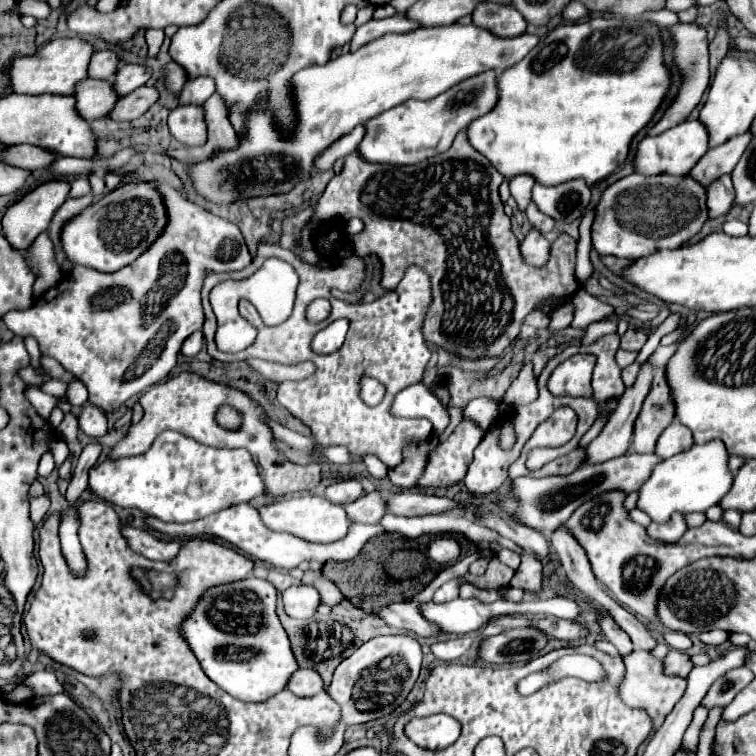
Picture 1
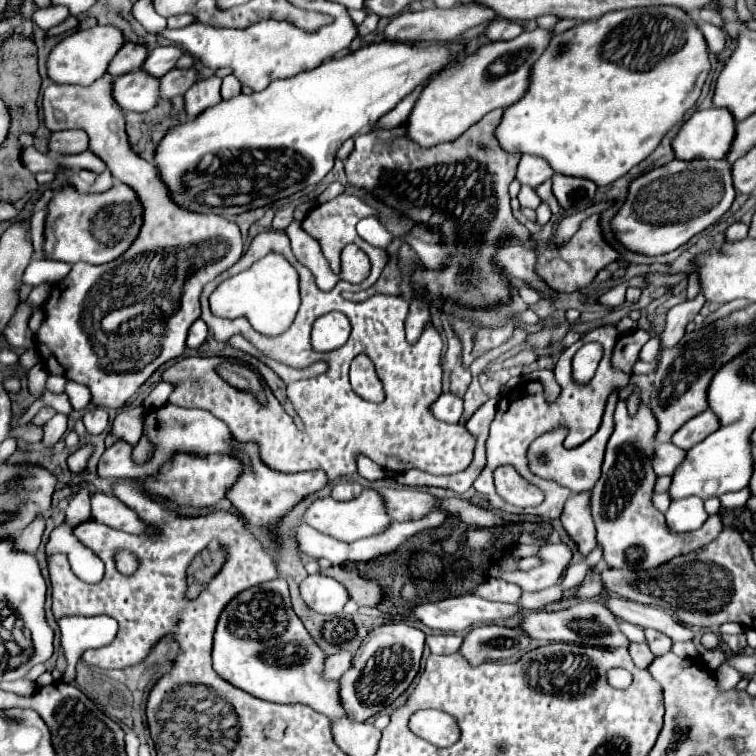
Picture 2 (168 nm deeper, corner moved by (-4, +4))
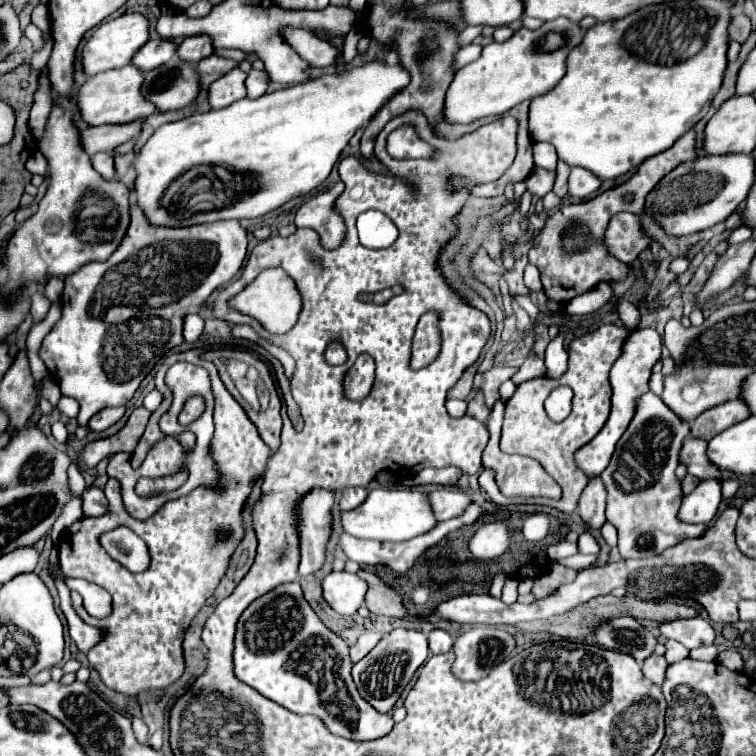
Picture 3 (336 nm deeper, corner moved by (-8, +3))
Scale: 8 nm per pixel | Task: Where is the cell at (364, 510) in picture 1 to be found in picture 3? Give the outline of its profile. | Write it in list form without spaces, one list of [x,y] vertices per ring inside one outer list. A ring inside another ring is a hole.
[[[443,487],[443,489],[437,489],[431,493],[431,505],[433,505],[439,521],[463,515],[471,503],[473,503],[473,499],[459,489]]]

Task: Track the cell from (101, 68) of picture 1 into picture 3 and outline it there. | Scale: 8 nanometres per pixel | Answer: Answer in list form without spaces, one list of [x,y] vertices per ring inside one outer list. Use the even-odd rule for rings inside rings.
[[[151,39],[143,49],[139,49],[139,55],[135,55],[133,65],[143,71],[151,71],[175,57],[177,47],[179,45],[173,39]]]

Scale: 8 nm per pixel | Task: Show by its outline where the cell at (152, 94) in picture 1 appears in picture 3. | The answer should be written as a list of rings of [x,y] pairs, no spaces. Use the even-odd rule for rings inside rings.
[[[221,55],[205,57],[203,61],[197,63],[197,69],[199,69],[199,75],[201,75],[203,87],[209,87],[215,79],[223,77],[227,71],[231,71],[231,69],[237,67],[237,65],[239,65],[239,61],[227,59],[227,57],[221,57]]]

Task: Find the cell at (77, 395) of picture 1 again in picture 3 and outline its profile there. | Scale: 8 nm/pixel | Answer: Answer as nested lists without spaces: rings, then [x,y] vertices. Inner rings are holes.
[[[61,397],[59,403],[57,403],[57,409],[59,409],[63,415],[67,415],[67,417],[77,417],[77,413],[79,413],[79,403],[77,403],[75,399],[71,399],[71,397]]]

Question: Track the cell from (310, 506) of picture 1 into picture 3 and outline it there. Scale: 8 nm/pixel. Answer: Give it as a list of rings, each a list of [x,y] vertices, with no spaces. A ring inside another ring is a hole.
[[[401,484],[390,487],[375,487],[369,491],[367,499],[359,509],[341,513],[343,529],[359,539],[377,539],[377,541],[409,541],[417,535],[431,531],[437,525],[435,513],[429,503],[429,495],[423,491],[404,487]]]

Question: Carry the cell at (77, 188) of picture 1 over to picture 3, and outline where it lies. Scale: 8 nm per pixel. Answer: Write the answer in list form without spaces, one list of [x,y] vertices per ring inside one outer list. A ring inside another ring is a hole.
[[[97,153],[91,157],[93,161],[93,167],[107,179],[113,179],[115,177],[115,167],[113,167],[113,157],[109,153]]]

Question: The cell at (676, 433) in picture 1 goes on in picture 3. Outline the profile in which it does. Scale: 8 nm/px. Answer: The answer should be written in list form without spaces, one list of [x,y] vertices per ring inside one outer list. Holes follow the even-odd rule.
[[[737,397],[733,401],[725,401],[721,405],[715,405],[715,409],[707,409],[701,413],[693,425],[691,425],[691,435],[703,437],[703,439],[713,439],[717,433],[723,429],[747,419],[751,415],[747,403],[743,397]]]

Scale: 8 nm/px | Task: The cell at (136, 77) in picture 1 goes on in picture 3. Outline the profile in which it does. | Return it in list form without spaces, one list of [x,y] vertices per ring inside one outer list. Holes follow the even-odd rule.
[[[193,35],[193,37],[187,37],[179,45],[177,55],[185,61],[199,63],[203,57],[209,57],[213,51],[215,51],[215,47],[213,47],[213,41],[209,35]]]

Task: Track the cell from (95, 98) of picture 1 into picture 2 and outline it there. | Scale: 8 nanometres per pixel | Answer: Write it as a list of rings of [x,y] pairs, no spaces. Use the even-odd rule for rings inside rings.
[[[141,70],[129,72],[113,80],[113,100],[125,112],[147,112],[157,106],[157,78],[147,76]]]

